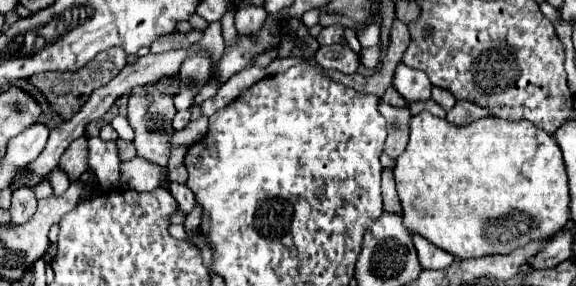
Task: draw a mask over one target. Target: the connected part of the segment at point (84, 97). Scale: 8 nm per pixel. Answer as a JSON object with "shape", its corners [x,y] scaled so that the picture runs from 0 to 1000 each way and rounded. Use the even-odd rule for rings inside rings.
{"shape":[[[194,164],[194,171],[184,171],[184,178],[170,185],[146,241],[139,241],[132,255],[69,255],[69,262],[56,262],[52,290],[80,339],[83,367],[111,423],[118,423],[118,416],[125,416],[139,388],[139,374],[153,353],[153,339],[160,332],[160,318],[170,311],[170,304],[177,304],[177,297],[184,297],[191,276],[198,276],[212,248],[215,227],[219,227],[219,185],[215,185],[215,171]]]}

